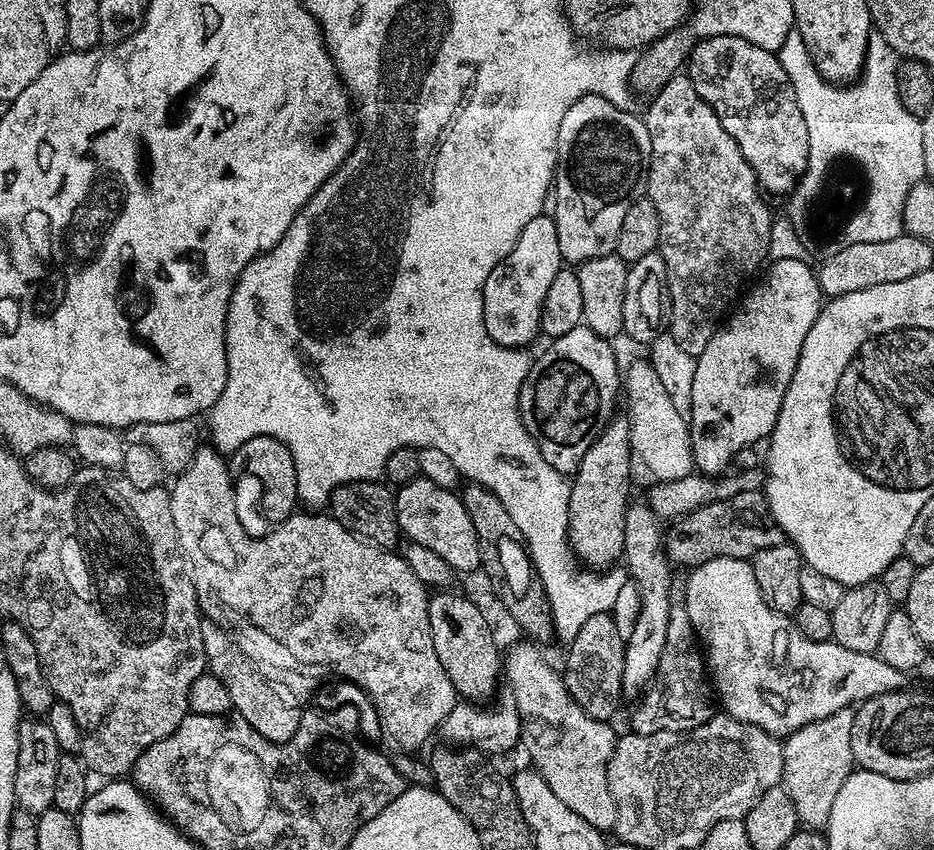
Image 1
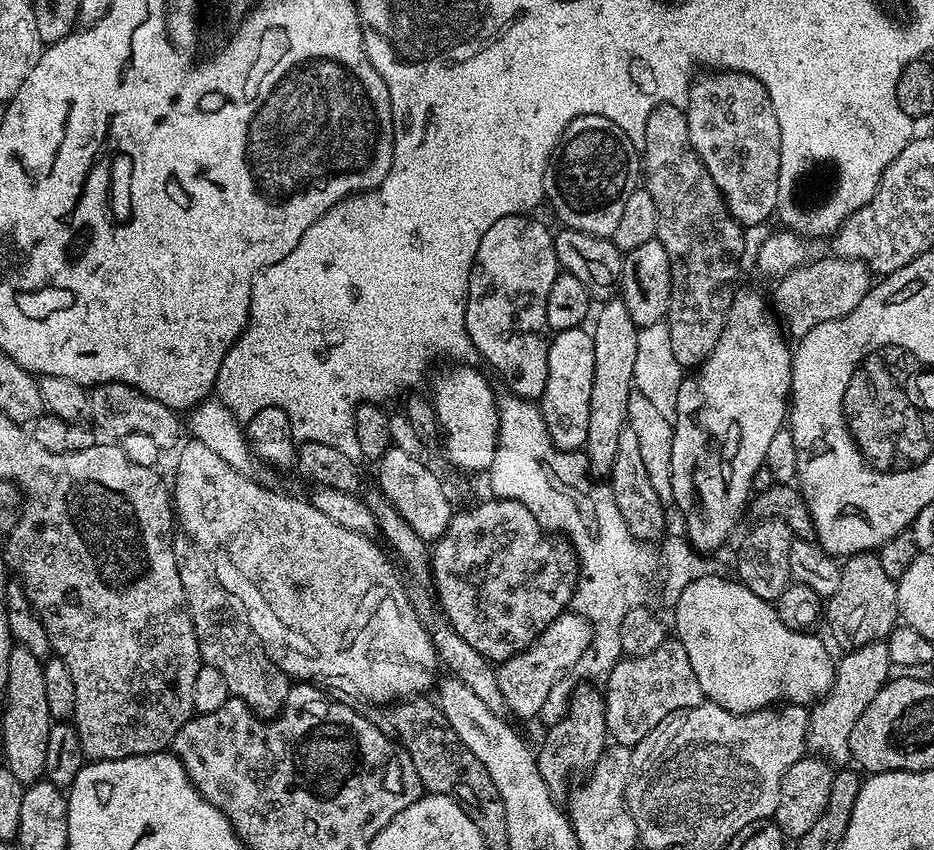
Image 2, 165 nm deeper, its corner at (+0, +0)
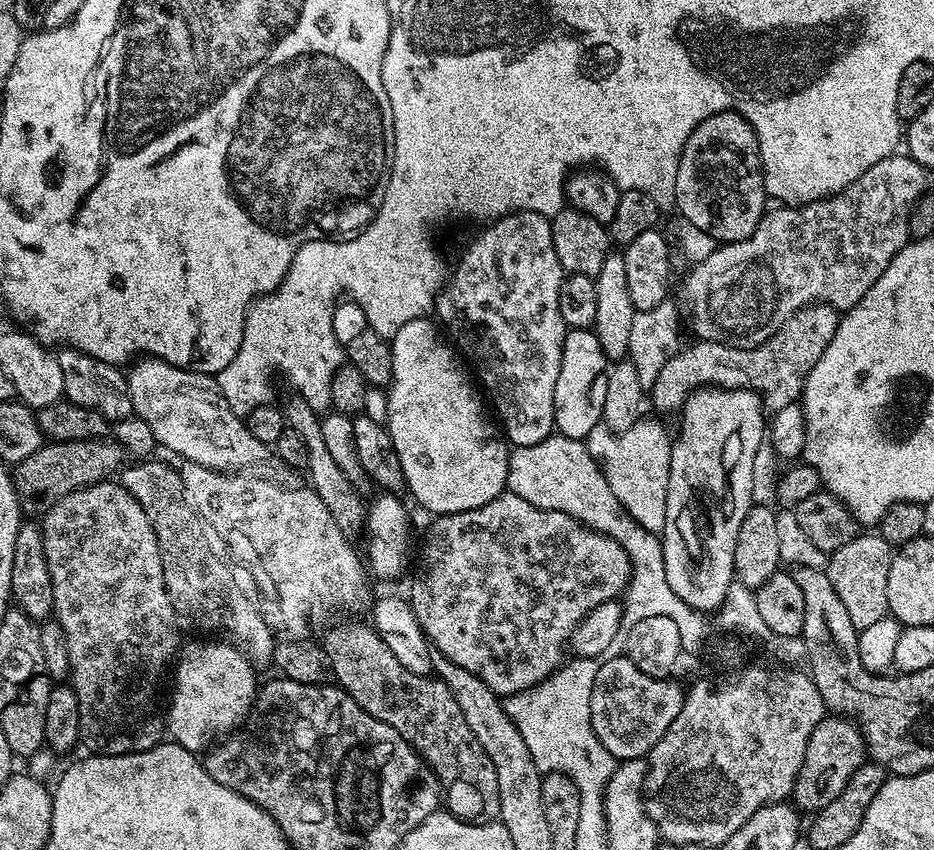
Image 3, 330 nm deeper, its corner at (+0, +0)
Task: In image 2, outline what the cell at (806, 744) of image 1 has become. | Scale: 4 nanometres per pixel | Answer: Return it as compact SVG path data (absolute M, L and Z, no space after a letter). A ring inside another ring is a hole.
M875 640L861 648L854 648L843 653L844 657L835 661L836 677L830 690L821 700L811 705L808 714L809 753L815 754L822 760L827 760L833 766L844 766L850 760L850 730L858 726L858 718L862 718L862 710L874 702L878 690L888 683L890 669L890 650L887 643Z

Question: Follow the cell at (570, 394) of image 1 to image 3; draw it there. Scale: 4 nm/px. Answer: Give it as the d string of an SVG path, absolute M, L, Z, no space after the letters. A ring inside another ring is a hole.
M568 328L564 333L562 346L562 366L558 366L558 382L554 382L554 422L555 431L566 438L587 441L588 435L597 427L601 427L604 415L602 406L606 406L606 378L610 361L602 350L602 342L598 342L592 328Z

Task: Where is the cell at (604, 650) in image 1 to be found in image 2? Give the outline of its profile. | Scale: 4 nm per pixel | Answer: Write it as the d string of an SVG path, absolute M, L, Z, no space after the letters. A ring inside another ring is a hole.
M577 683L572 689L572 696L568 700L568 710L556 724L547 725L548 733L538 747L538 770L550 790L550 794L557 798L569 795L573 787L572 779L581 772L587 774L600 761L606 751L606 706L604 694L599 687L591 688L588 684Z

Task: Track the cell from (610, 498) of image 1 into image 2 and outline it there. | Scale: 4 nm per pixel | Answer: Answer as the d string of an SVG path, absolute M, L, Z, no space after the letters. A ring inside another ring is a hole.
M623 299L605 300L599 308L595 313L596 325L590 328L594 342L594 387L590 390L590 426L586 426L586 442L582 451L588 458L591 475L604 478L612 471L618 454L618 437L628 422L640 329L634 318L630 318L630 310L626 310Z

